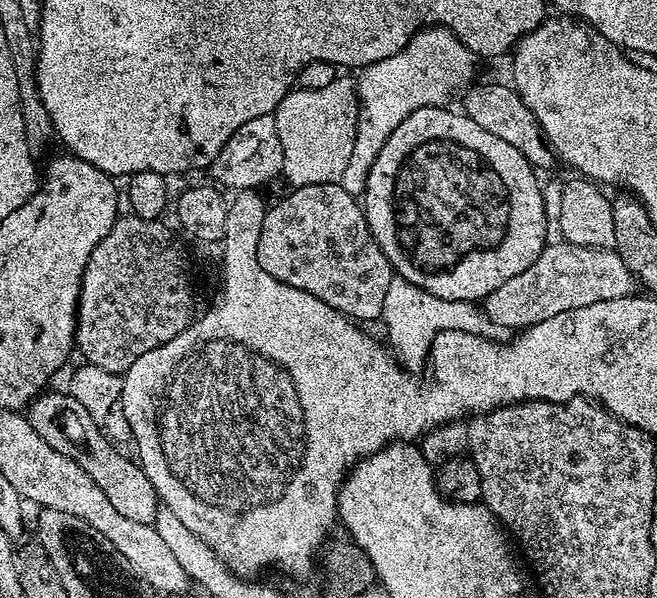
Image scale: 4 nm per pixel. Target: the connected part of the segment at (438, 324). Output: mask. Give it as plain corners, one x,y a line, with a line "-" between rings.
393,275
390,290
386,290
382,325
388,331
387,343
397,364
409,373
416,374
420,367
425,367
430,356
434,338
446,330
462,330
489,338
495,337
498,328
475,303
467,300
443,300
434,298
426,290
406,282
401,276

